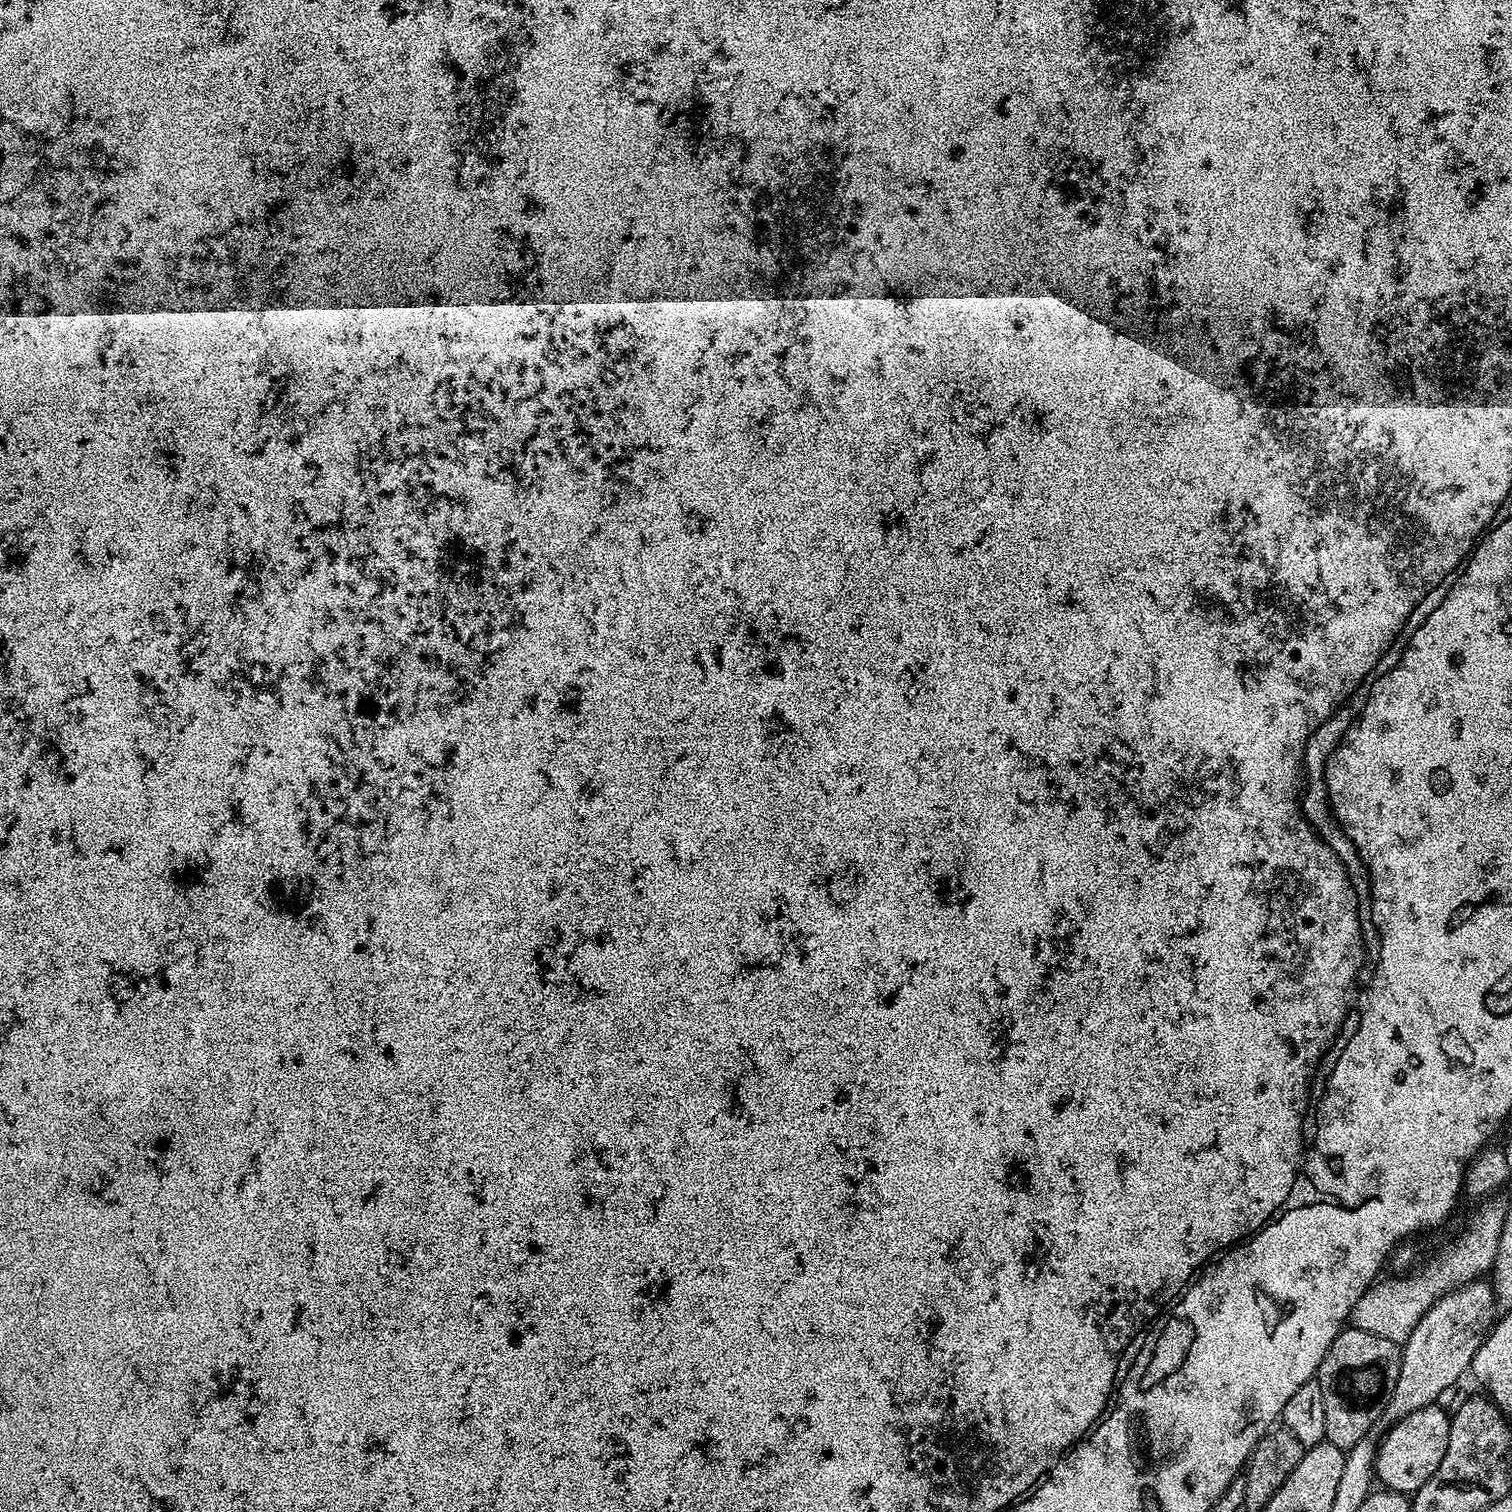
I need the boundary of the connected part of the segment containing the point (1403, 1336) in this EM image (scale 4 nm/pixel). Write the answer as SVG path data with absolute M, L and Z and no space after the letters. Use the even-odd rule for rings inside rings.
M1500 1198L1485 1199L1481 1203L1484 1205L1469 1218L1468 1225L1457 1234L1456 1241L1446 1245L1437 1256L1430 1257L1421 1268L1416 1268L1413 1272L1406 1273L1405 1276L1396 1276L1393 1280L1381 1279L1368 1288L1366 1294L1362 1294L1358 1302L1354 1302L1350 1317L1351 1327L1366 1330L1366 1334L1378 1334L1378 1338L1390 1338L1395 1344L1402 1346L1408 1341L1408 1335L1412 1333L1414 1326L1418 1326L1422 1314L1426 1314L1426 1310L1430 1310L1434 1302L1441 1300L1448 1292L1470 1283L1471 1280L1483 1277L1491 1269L1494 1258L1498 1254L1498 1242L1504 1225L1504 1215L1509 1207L1505 1201L1496 1199Z

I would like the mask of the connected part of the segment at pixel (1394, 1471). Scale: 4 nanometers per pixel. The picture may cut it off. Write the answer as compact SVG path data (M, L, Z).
M1440 1406L1414 1410L1383 1433L1376 1449L1375 1479L1389 1492L1415 1494L1438 1470L1450 1442L1450 1416Z

